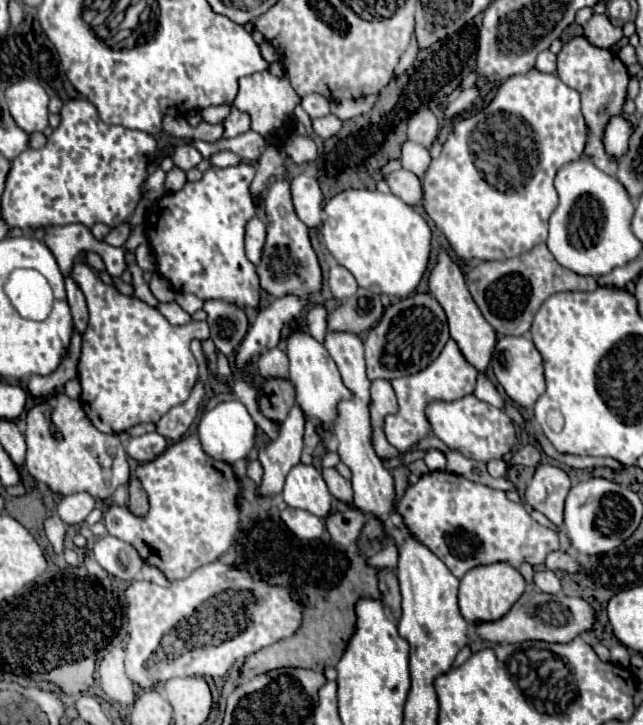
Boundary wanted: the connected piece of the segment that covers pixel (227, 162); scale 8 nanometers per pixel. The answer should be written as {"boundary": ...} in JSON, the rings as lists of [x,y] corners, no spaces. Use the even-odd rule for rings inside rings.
{"boundary":[[[231,151],[215,153],[213,157],[209,157],[209,161],[211,161],[211,165],[215,165],[215,167],[231,167],[231,165],[239,165],[239,163],[241,163],[241,159],[239,159],[235,153],[231,153]]]}

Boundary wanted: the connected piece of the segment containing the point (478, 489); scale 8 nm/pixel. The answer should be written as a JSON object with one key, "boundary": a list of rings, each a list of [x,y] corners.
{"boundary":[[[449,471],[425,473],[415,485],[409,485],[399,501],[399,513],[411,533],[417,535],[457,579],[477,565],[495,561],[507,561],[513,567],[519,567],[523,561],[543,565],[545,555],[559,549],[559,535],[551,527],[539,525],[521,503],[507,499],[503,491],[489,489]]]}

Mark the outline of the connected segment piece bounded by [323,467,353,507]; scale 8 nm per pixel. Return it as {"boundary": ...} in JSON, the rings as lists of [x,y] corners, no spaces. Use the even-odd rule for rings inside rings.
{"boundary":[[[333,467],[323,469],[323,479],[325,479],[325,483],[327,483],[327,487],[335,499],[353,507],[353,489],[351,489],[351,483],[347,479],[343,479]]]}

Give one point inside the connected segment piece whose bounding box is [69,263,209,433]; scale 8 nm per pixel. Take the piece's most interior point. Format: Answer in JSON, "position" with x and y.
{"position":[134,366]}

